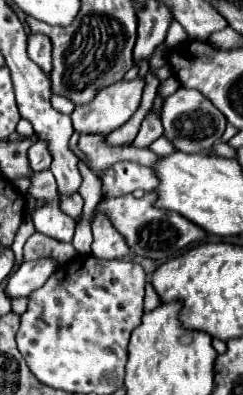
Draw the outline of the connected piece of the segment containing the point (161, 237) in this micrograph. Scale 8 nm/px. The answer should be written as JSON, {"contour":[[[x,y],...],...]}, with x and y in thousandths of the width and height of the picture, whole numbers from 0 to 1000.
{"contour":[[[601,486],[584,501],[560,501],[543,491],[494,496],[494,501],[436,496],[436,501],[420,501],[420,511],[403,516],[395,532],[428,532],[453,547],[477,582],[519,603],[535,633],[551,633],[568,648],[601,648],[626,658],[691,658],[691,653],[724,648],[733,638],[749,638],[790,613],[823,613],[848,603],[848,582],[831,582],[798,562],[765,557],[733,537],[642,527],[634,522],[642,506],[650,506],[642,486]]]}

